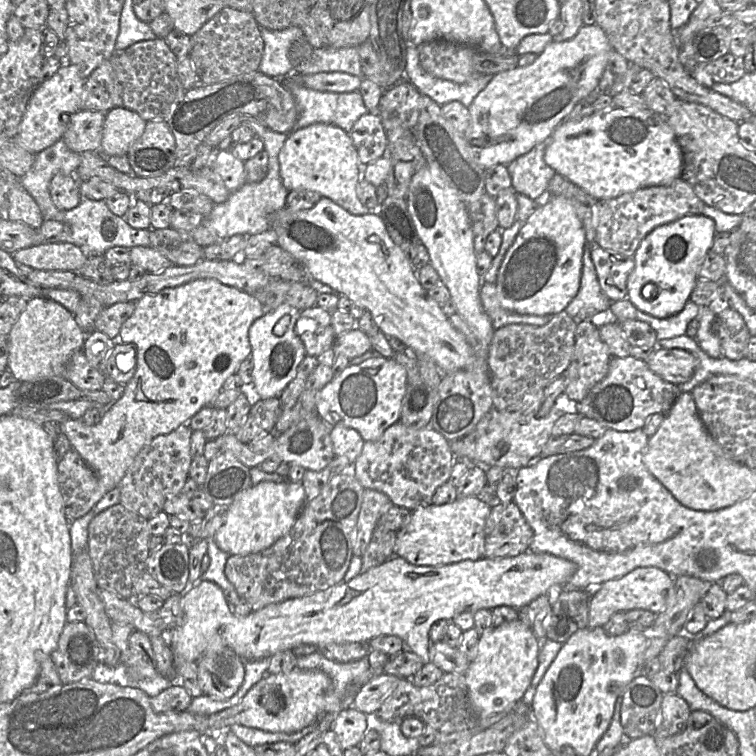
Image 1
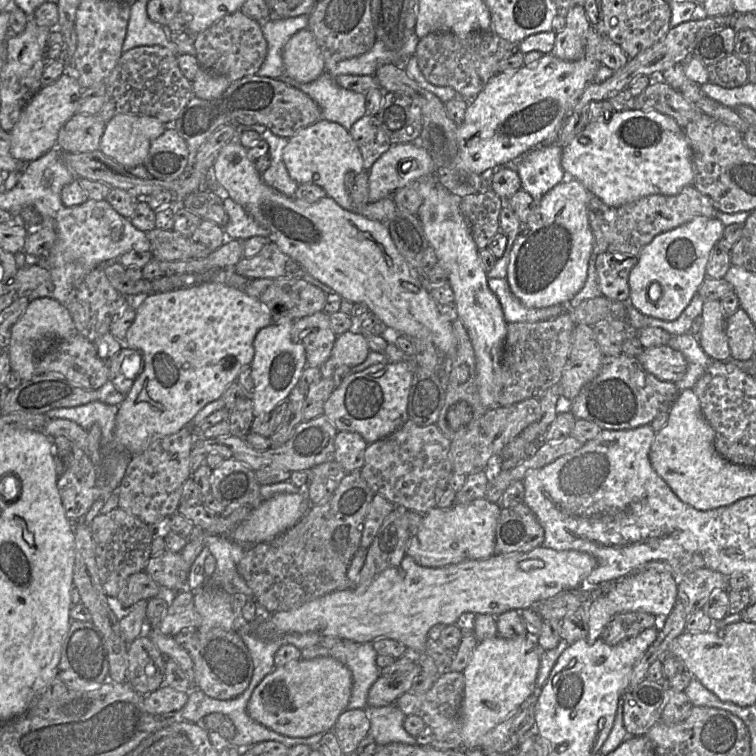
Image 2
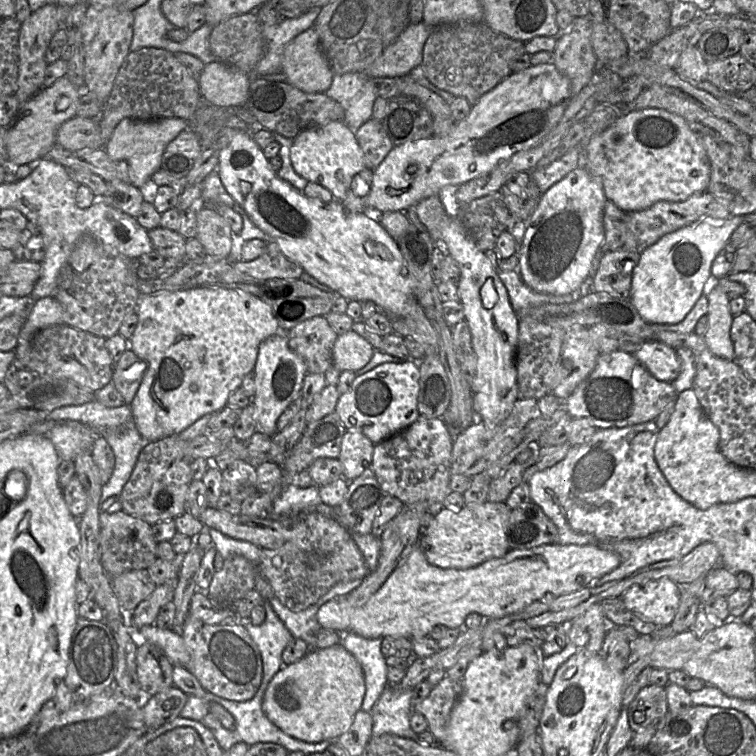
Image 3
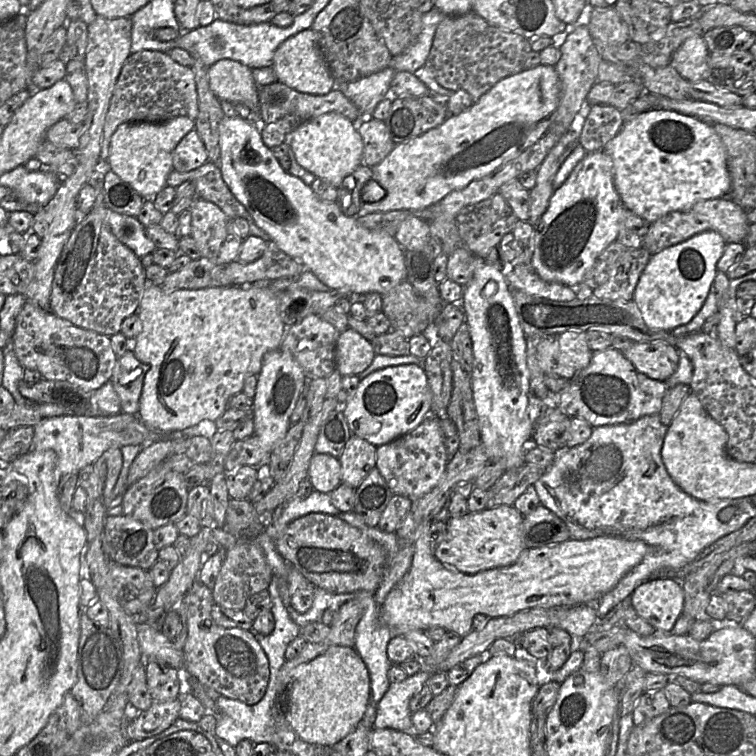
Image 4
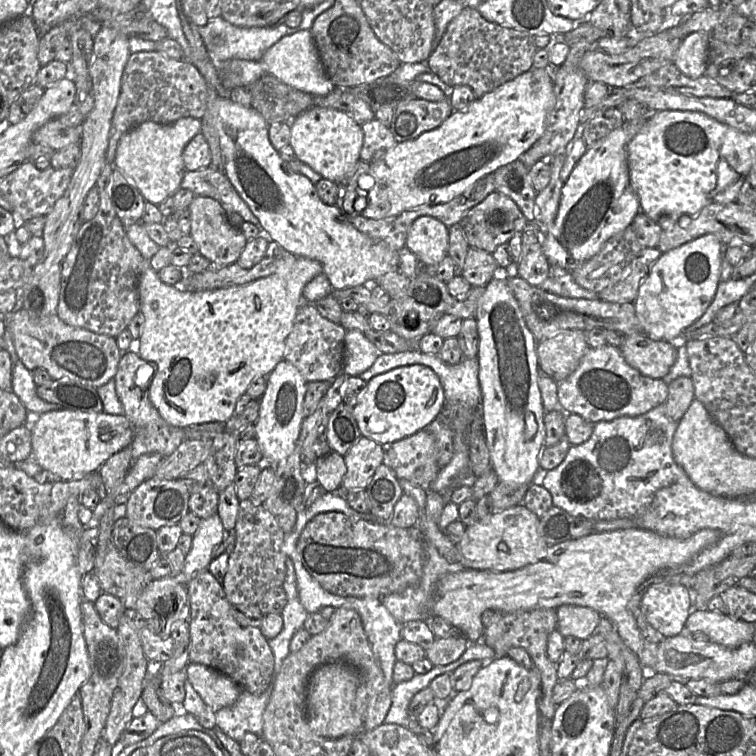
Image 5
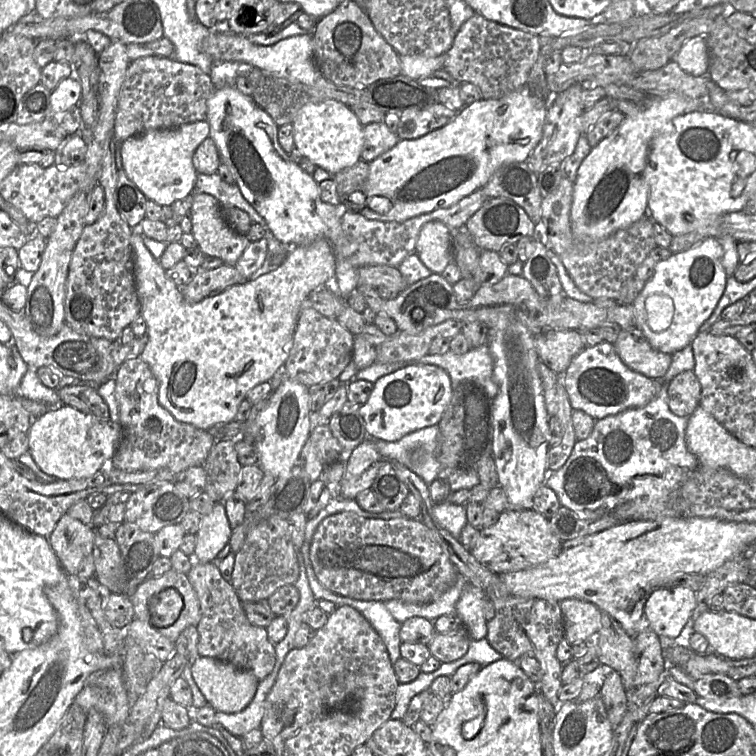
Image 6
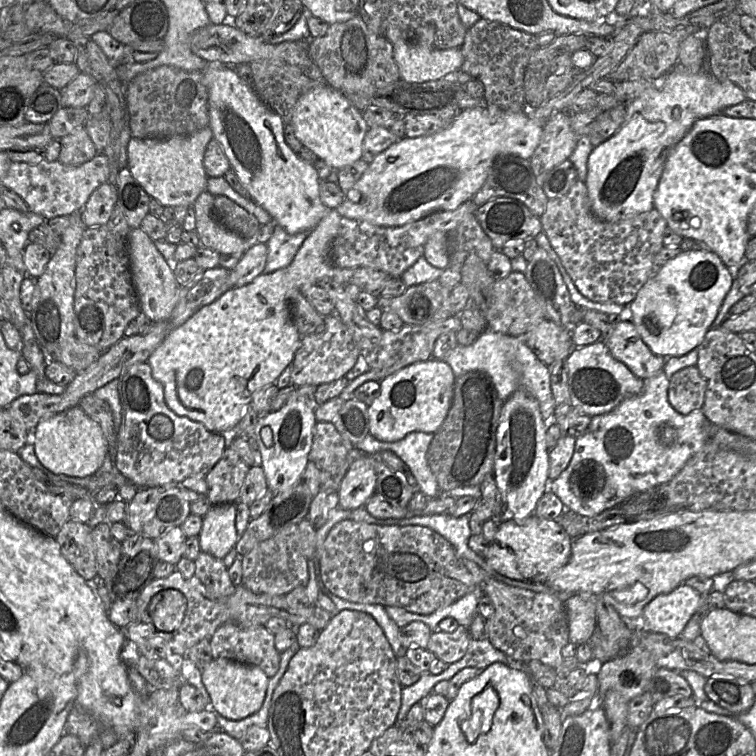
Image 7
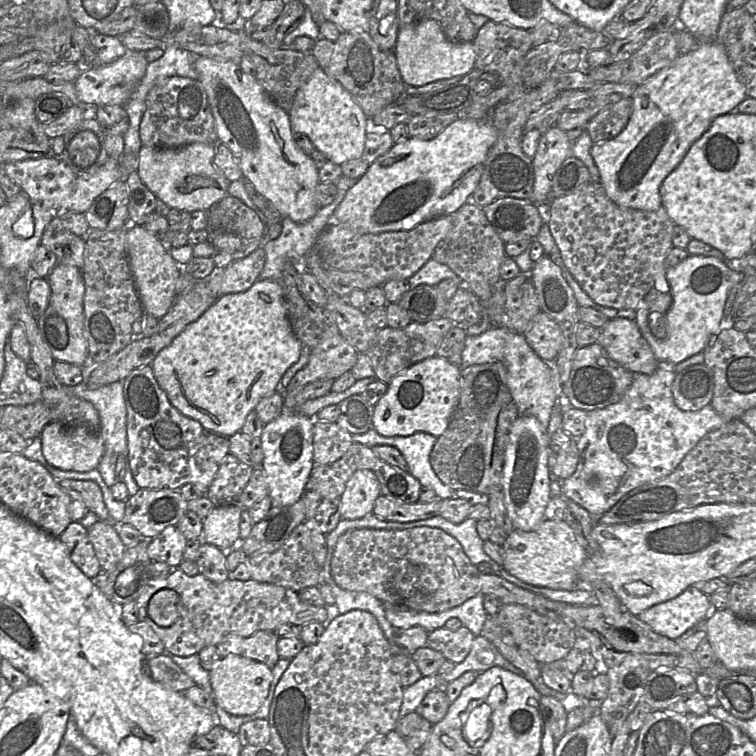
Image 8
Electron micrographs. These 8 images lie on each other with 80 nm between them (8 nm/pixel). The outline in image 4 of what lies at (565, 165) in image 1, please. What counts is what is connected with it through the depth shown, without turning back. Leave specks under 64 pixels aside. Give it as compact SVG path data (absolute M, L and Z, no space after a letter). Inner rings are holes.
M671 110L642 113L624 123L603 150L612 160L614 185L623 205L650 223L671 212L687 211L700 201L728 197L731 191L726 148L712 125L694 116Z

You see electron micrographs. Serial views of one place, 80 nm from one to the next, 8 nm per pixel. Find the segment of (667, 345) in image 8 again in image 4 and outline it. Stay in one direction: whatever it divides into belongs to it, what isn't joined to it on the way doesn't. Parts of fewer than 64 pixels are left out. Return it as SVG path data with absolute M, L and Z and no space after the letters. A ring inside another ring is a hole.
M705 231L651 256L633 296L647 327L672 331L691 321L708 297L718 272L717 262L725 245L720 234Z

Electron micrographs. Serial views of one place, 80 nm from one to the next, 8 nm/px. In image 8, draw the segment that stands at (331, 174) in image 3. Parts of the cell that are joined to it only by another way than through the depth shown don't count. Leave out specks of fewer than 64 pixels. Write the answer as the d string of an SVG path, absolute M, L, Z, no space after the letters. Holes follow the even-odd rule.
M322 68L315 70L299 88L289 114L292 130L306 135L329 161L342 166L362 157L369 118L351 94Z

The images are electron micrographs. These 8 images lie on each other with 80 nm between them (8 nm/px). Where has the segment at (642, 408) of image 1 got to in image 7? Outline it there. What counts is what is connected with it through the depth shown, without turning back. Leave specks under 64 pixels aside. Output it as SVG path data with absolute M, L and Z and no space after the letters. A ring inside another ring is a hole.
M603 340L575 348L566 359L571 405L590 417L615 409L625 399L642 392L644 381L616 360Z

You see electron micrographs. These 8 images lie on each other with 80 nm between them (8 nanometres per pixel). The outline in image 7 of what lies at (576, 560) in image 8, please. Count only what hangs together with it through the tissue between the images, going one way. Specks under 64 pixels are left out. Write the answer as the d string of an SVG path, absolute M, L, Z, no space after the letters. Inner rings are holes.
M533 514L526 520L513 518L501 521L498 530L485 551L486 562L498 573L511 579L525 582L545 582L546 579L565 566L571 556L573 539L556 520L548 520Z

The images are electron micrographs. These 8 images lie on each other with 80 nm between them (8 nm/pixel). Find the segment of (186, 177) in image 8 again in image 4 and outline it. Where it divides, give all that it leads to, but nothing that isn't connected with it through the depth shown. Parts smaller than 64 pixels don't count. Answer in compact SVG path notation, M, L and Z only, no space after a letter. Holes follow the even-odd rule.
M177 116L162 122L123 123L113 134L108 156L108 168L129 183L144 200L153 198L167 185L173 169L173 151L181 139L195 128L195 120Z

